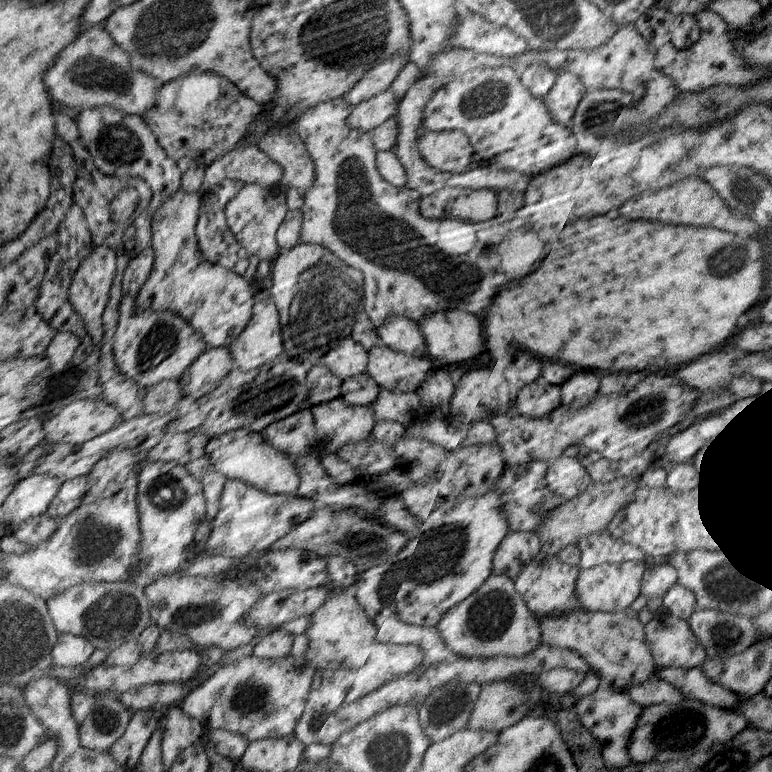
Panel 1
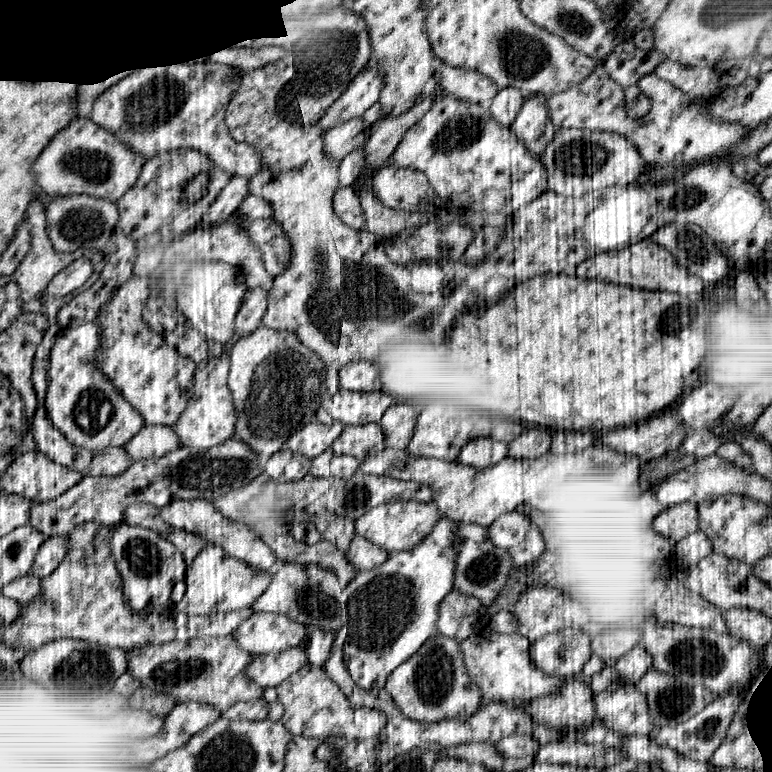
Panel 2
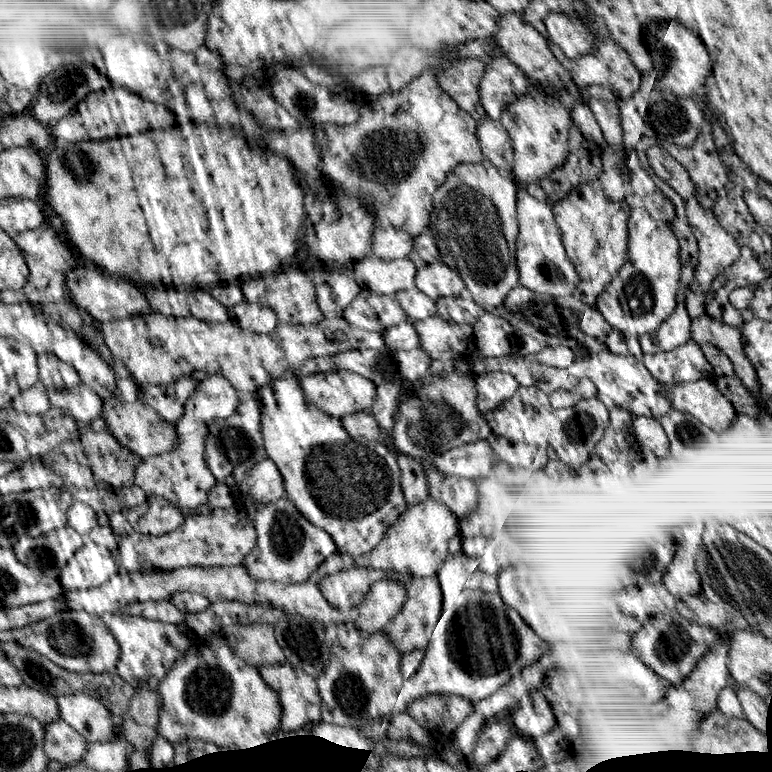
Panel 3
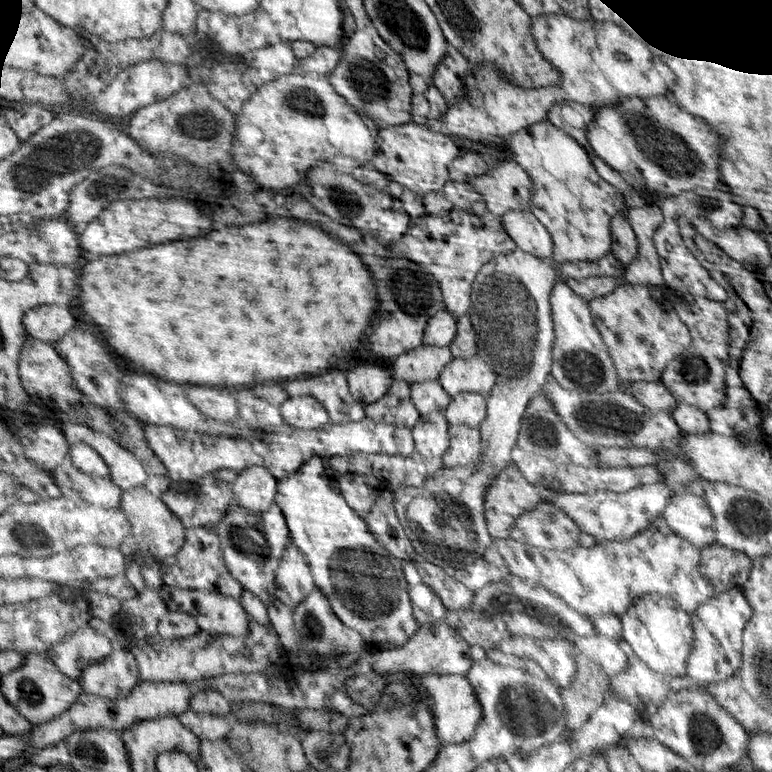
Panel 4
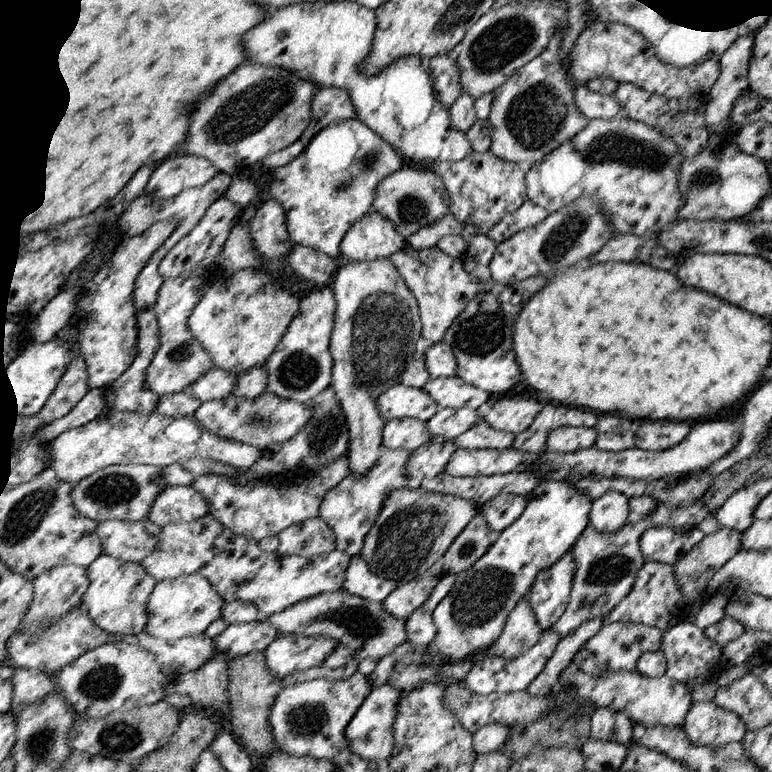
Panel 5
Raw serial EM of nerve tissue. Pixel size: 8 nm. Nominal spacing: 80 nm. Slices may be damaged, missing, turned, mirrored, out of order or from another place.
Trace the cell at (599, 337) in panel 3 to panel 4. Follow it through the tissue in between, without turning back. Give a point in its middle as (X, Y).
(655, 396)

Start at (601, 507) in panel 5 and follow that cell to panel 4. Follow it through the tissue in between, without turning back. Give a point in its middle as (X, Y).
(253, 490)

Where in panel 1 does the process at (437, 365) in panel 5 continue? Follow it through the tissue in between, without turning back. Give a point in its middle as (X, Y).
(400, 335)

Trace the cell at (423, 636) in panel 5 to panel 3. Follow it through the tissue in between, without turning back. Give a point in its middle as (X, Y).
(412, 482)

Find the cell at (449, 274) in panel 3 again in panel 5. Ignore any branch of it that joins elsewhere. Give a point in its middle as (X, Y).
(402, 401)

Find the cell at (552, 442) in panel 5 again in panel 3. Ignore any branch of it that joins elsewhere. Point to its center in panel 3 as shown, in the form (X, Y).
(251, 318)

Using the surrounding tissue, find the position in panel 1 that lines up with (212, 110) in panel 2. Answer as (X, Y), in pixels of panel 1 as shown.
(239, 36)

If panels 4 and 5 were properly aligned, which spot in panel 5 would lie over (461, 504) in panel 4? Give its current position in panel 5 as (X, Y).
(391, 520)

